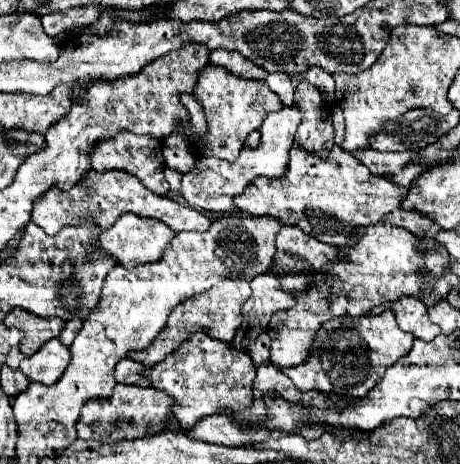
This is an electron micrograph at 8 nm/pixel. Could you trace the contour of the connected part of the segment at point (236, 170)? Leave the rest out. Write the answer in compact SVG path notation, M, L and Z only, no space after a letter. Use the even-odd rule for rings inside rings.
M295 106L281 108L279 112L269 112L267 118L263 120L261 130L259 130L261 132L259 146L257 148L243 148L241 156L233 164L229 164L227 160L219 160L219 158L207 158L207 156L197 158L193 170L187 172L181 180L183 198L191 206L213 212L213 214L239 214L241 210L235 206L233 198L243 194L245 188L249 188L255 182L255 178L263 176L263 178L275 180L287 172L289 150L293 146L293 136L297 132L299 120L301 120L301 112Z

